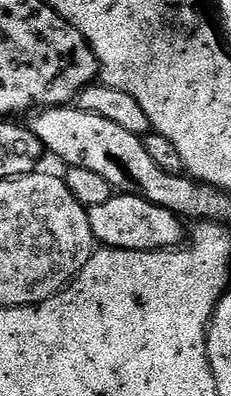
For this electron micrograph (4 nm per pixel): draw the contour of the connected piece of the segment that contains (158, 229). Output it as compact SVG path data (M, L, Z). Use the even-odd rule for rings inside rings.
M114 194L110 202L89 208L88 217L97 245L106 248L121 248L131 252L159 252L181 247L186 240L185 221L181 217L141 196Z

